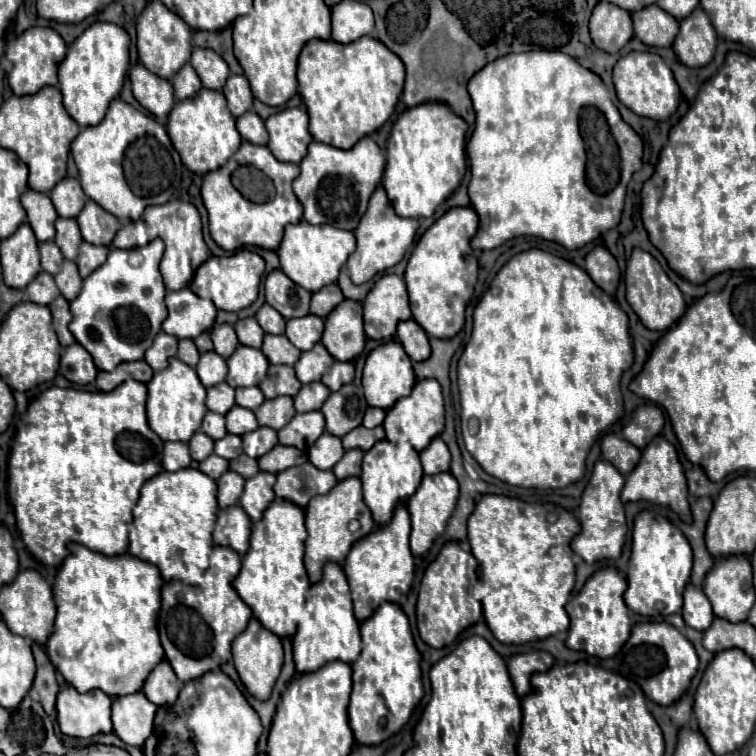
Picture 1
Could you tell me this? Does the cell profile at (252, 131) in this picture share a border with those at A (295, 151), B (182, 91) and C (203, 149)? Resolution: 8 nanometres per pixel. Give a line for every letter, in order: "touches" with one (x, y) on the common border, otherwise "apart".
A: touches (267, 133)
B: apart
C: touches (237, 129)

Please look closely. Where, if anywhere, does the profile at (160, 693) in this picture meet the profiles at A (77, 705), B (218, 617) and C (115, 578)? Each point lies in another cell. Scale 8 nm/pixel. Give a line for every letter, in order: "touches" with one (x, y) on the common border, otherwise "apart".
A: apart
B: touches (173, 671)
C: touches (150, 672)

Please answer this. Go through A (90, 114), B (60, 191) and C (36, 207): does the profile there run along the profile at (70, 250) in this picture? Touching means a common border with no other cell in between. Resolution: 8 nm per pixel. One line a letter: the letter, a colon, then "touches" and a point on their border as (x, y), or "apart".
A: apart
B: touches (66, 217)
C: touches (55, 228)

